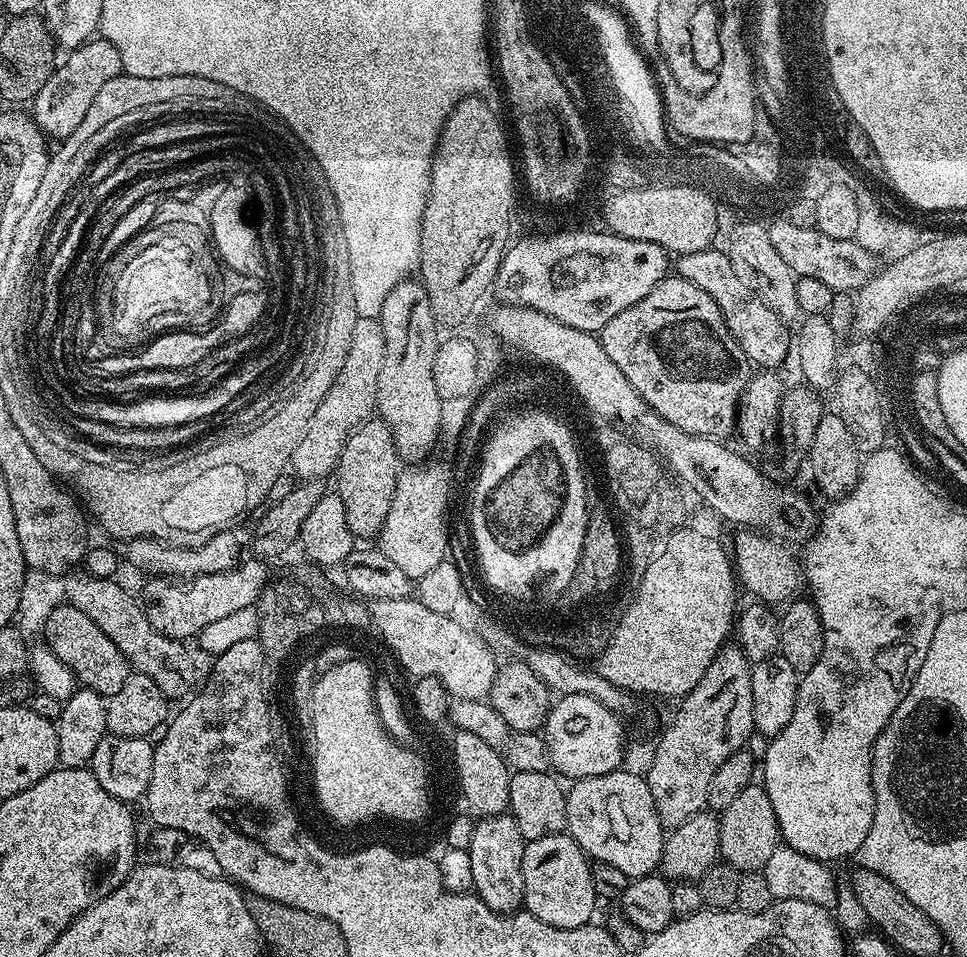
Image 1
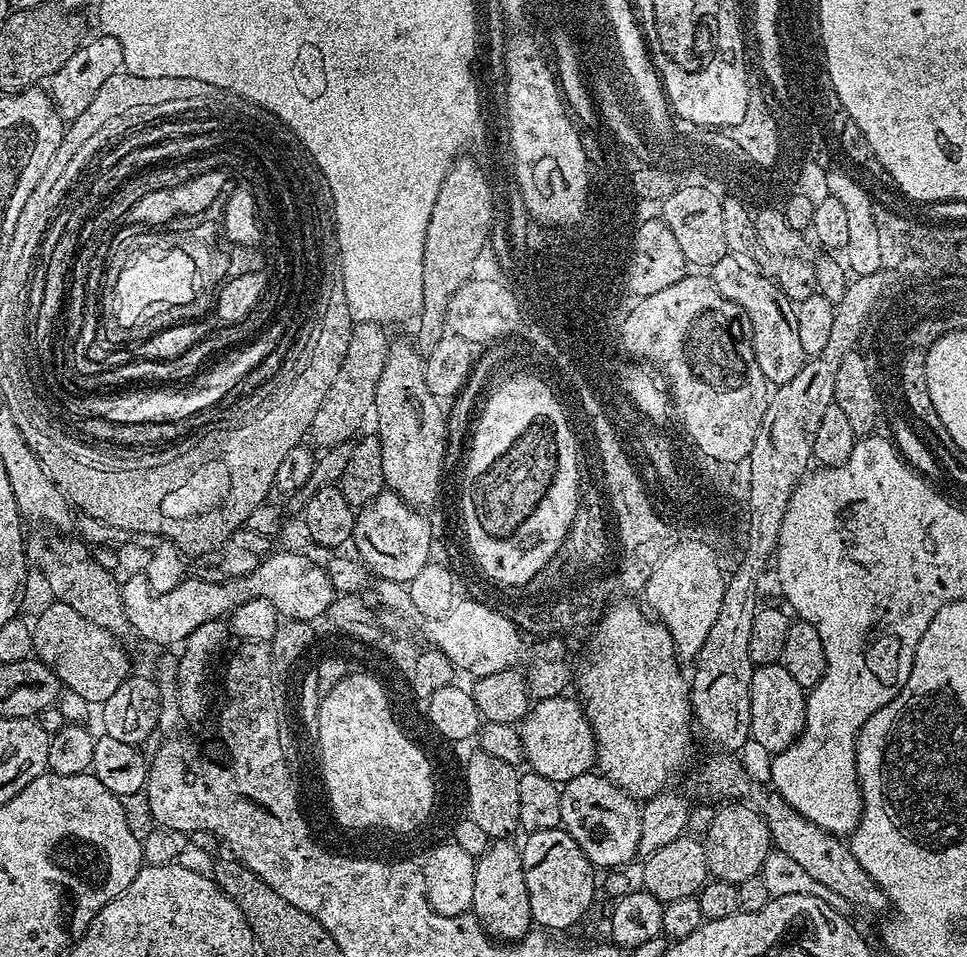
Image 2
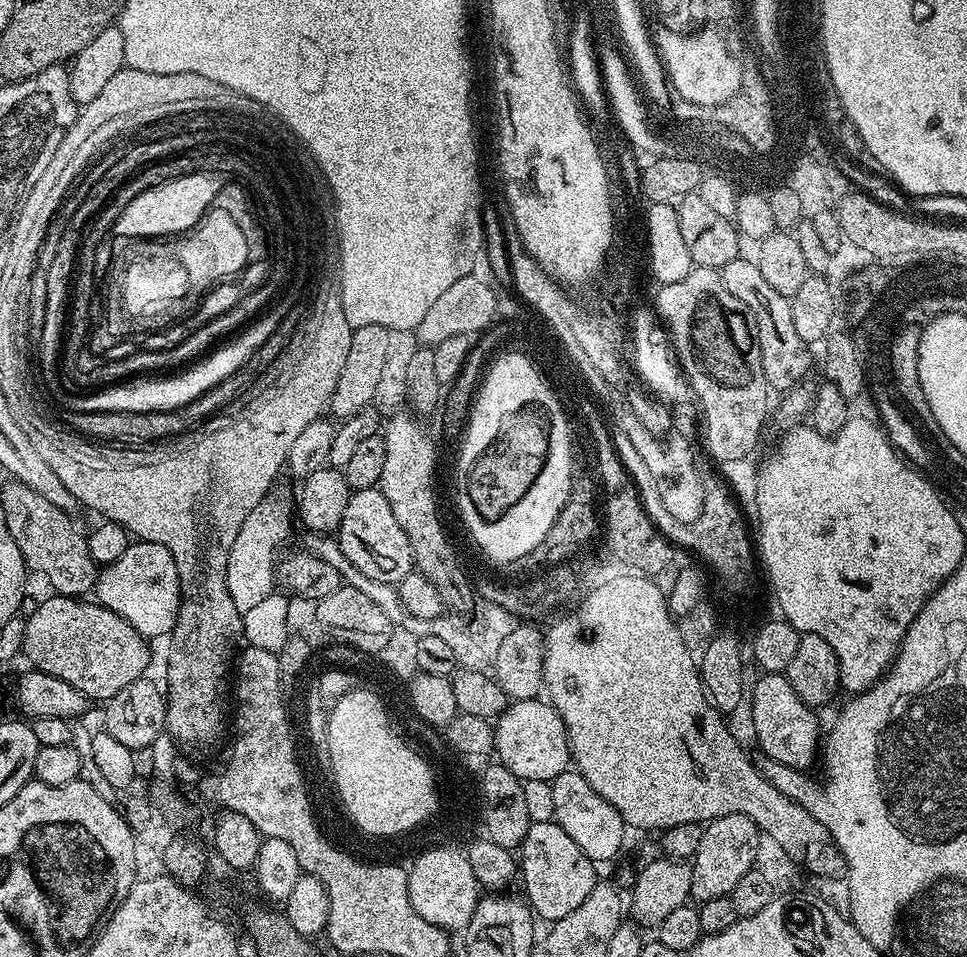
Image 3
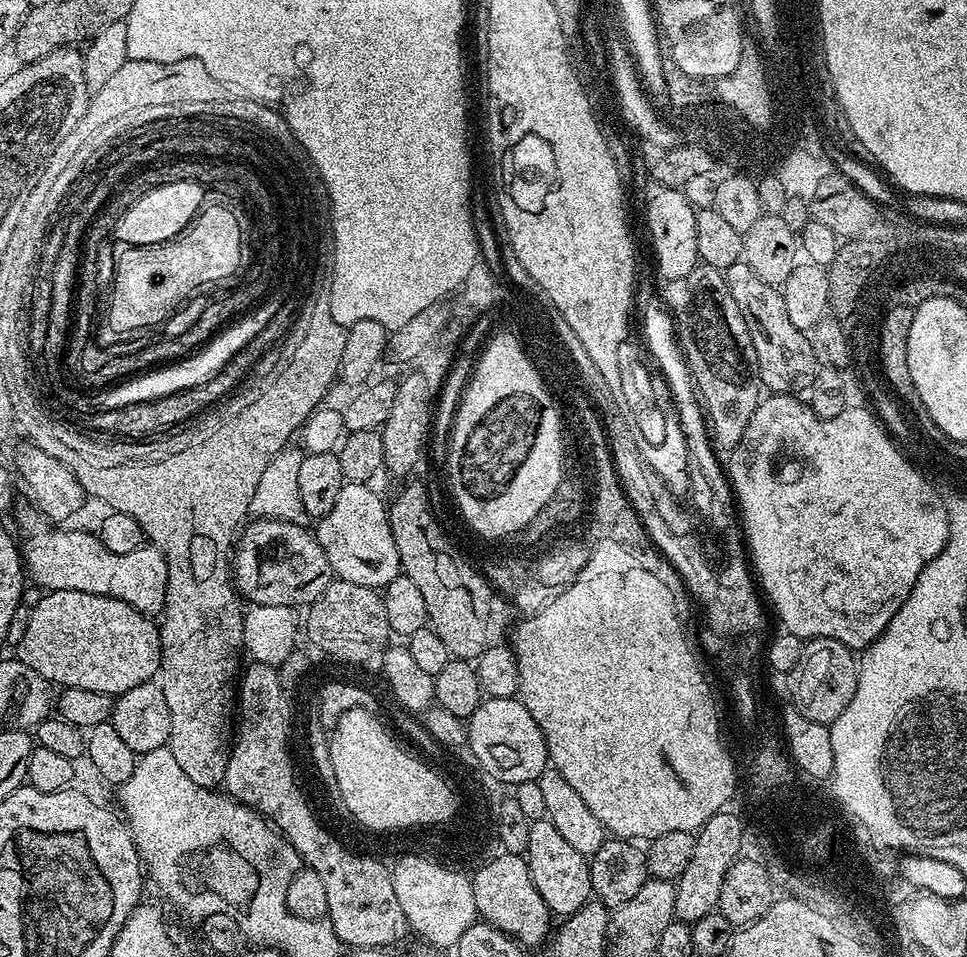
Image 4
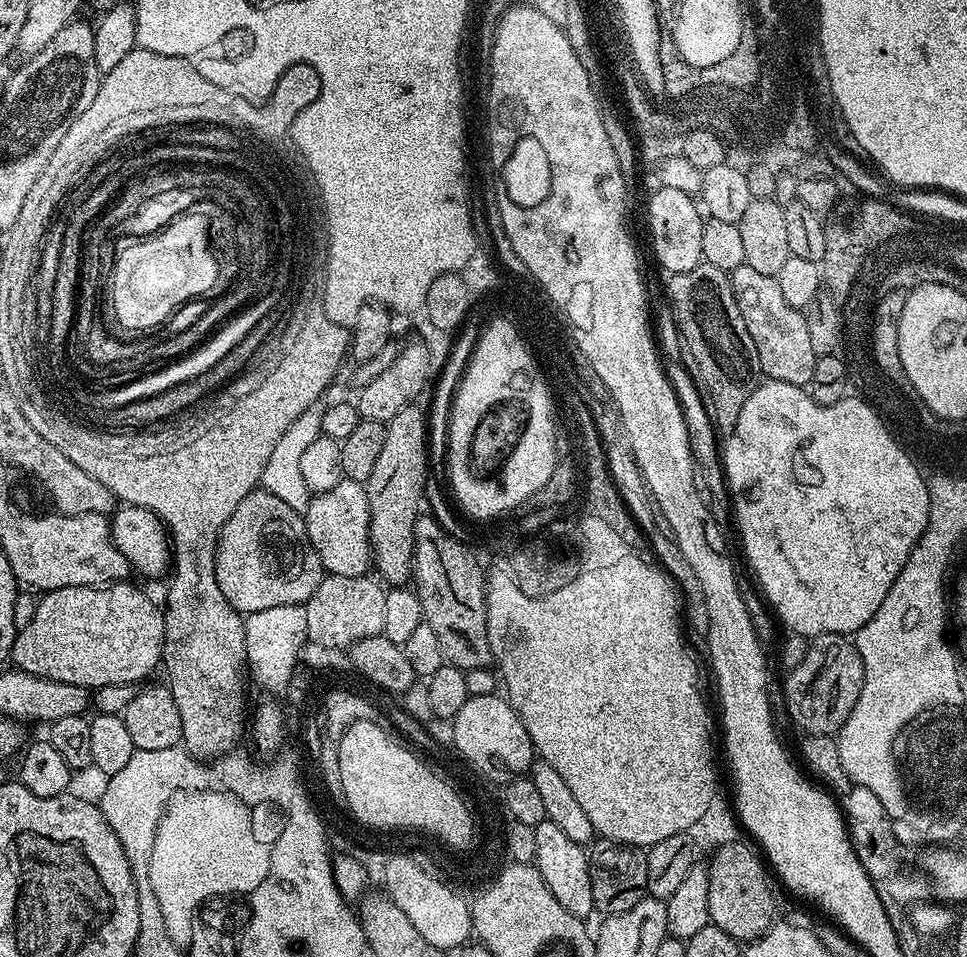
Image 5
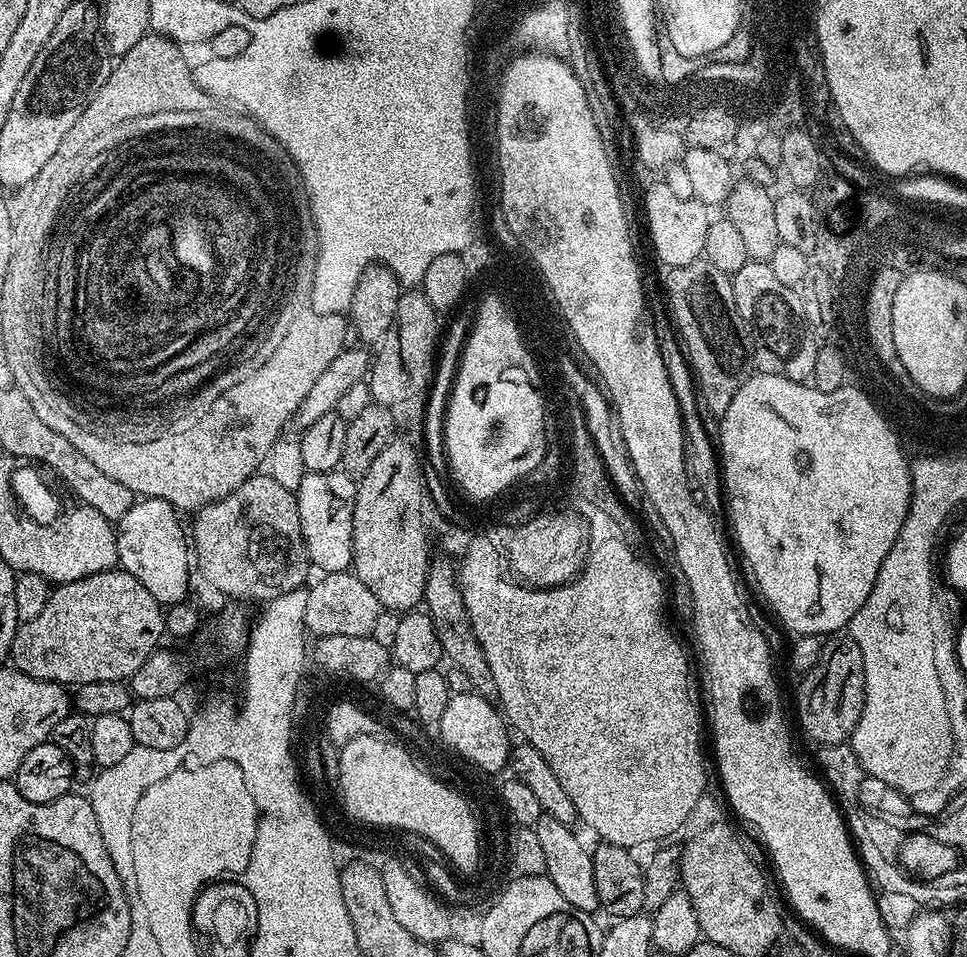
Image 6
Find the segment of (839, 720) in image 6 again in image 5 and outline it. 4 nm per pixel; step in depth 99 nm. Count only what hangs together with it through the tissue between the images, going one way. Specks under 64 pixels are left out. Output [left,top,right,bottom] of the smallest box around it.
[784,632,864,737]

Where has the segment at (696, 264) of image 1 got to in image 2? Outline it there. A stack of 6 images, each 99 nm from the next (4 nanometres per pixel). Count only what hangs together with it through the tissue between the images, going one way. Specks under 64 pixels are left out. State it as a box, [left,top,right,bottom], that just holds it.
[710,255,806,386]

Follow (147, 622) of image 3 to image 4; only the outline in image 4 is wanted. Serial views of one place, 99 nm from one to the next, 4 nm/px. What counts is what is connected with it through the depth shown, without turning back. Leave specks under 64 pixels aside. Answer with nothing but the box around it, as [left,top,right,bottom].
[15,507,168,613]

